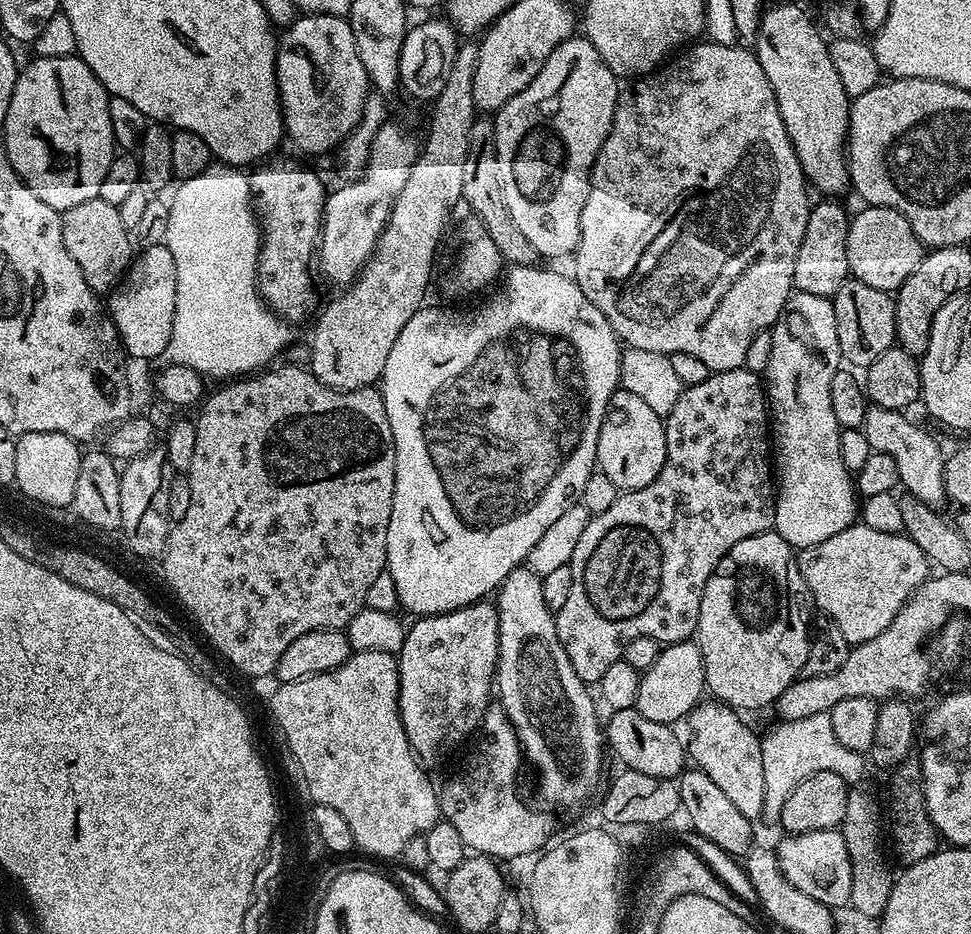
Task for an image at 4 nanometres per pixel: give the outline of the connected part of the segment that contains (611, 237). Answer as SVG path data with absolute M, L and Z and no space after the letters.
M711 42L700 43L685 47L672 60L677 59L673 64L665 63L655 71L633 79L629 88L621 87L616 99L612 129L592 167L586 206L582 206L582 226L574 253L574 279L582 294L586 294L586 298L590 298L598 310L602 310L606 322L610 322L617 337L627 347L654 350L663 356L673 356L679 352L691 354L693 358L706 362L709 373L729 372L744 367L750 342L759 332L772 328L794 292L794 258L798 258L798 246L802 246L802 234L806 234L810 185L804 179L804 171L786 134L776 95L755 51L748 46L735 48Z

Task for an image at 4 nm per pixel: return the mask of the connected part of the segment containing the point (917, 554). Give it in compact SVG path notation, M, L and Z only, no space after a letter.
M863 522L853 523L841 533L817 545L799 549L796 561L813 605L819 611L821 608L831 623L838 625L850 646L878 638L878 634L890 626L898 610L902 610L902 606L916 593L916 588L922 586L930 576L929 558L903 531L884 533L882 530L871 529Z

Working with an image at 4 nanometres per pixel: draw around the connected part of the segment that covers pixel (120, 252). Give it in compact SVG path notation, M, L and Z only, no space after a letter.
M99 198L90 202L81 202L79 206L70 206L60 213L62 222L62 242L70 250L70 258L78 262L86 286L97 294L107 294L124 279L129 264L134 259L134 240L130 229L122 226L122 214L119 208L110 206L110 202Z

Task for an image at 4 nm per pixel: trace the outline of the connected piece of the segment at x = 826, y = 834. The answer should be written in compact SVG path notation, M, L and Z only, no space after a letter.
M837 829L800 830L797 836L788 836L774 851L778 858L778 866L790 882L790 886L798 886L802 894L810 894L827 908L838 909L847 905L851 898L851 866L850 857L846 852L843 834Z

